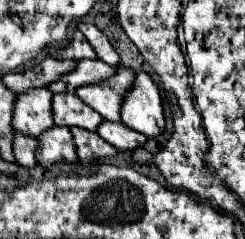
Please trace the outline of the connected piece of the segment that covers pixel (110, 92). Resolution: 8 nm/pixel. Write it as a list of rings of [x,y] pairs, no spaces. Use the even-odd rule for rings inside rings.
[[[118,66],[112,78],[76,88],[76,96],[80,96],[82,102],[86,102],[90,108],[102,114],[106,120],[120,122],[120,106],[122,106],[124,94],[134,82],[134,76],[136,74],[130,68]]]

